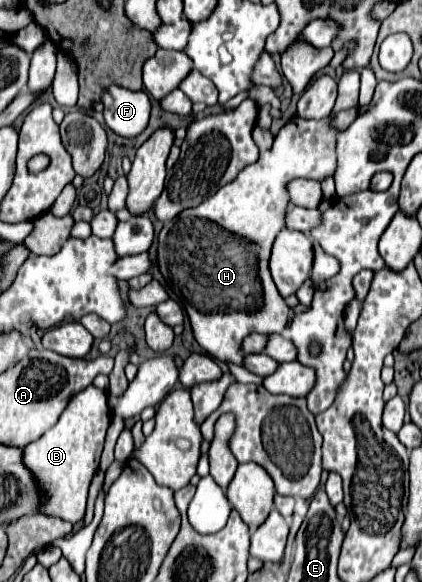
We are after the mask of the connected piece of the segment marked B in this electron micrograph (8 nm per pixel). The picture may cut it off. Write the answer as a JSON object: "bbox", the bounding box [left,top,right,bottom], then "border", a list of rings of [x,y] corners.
{"bbox":[24,385,111,523],"border":[[[94,385],[74,395],[60,415],[58,423],[48,429],[38,441],[24,447],[24,463],[46,493],[46,503],[40,509],[44,515],[58,515],[70,523],[80,523],[86,515],[86,497],[90,481],[100,465],[104,435],[111,422],[108,395]]]}

